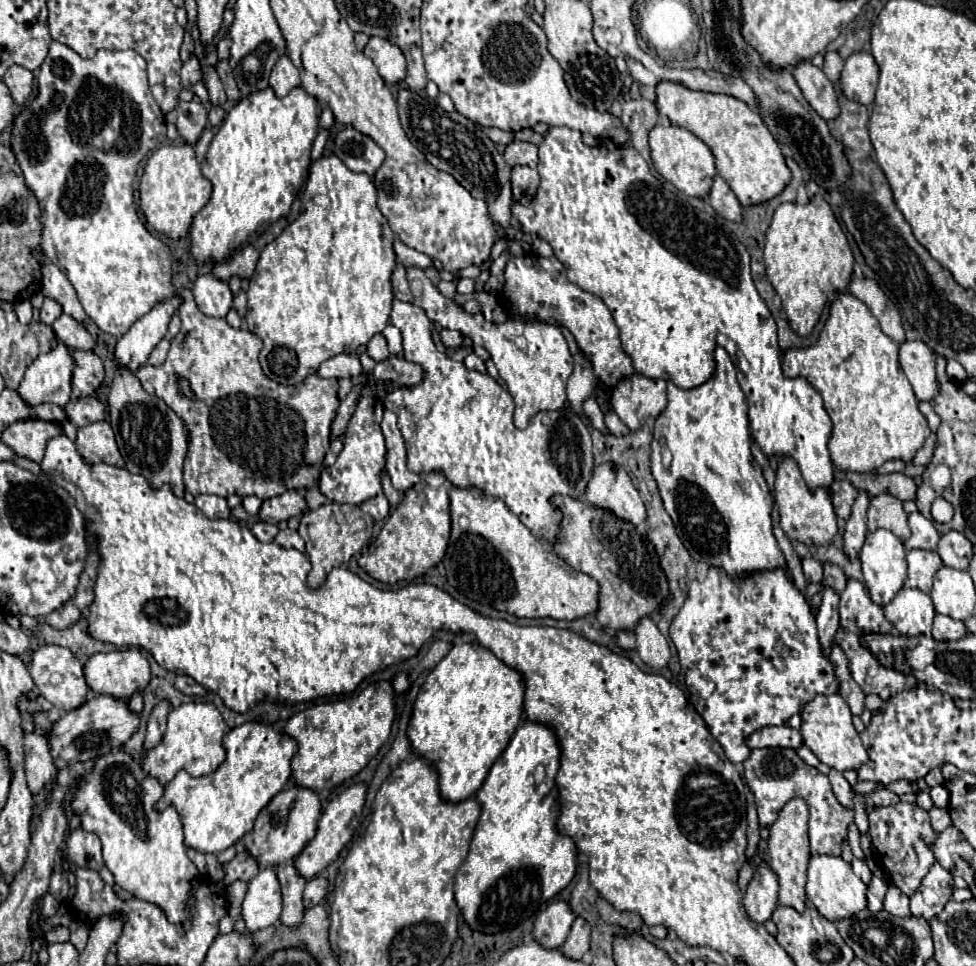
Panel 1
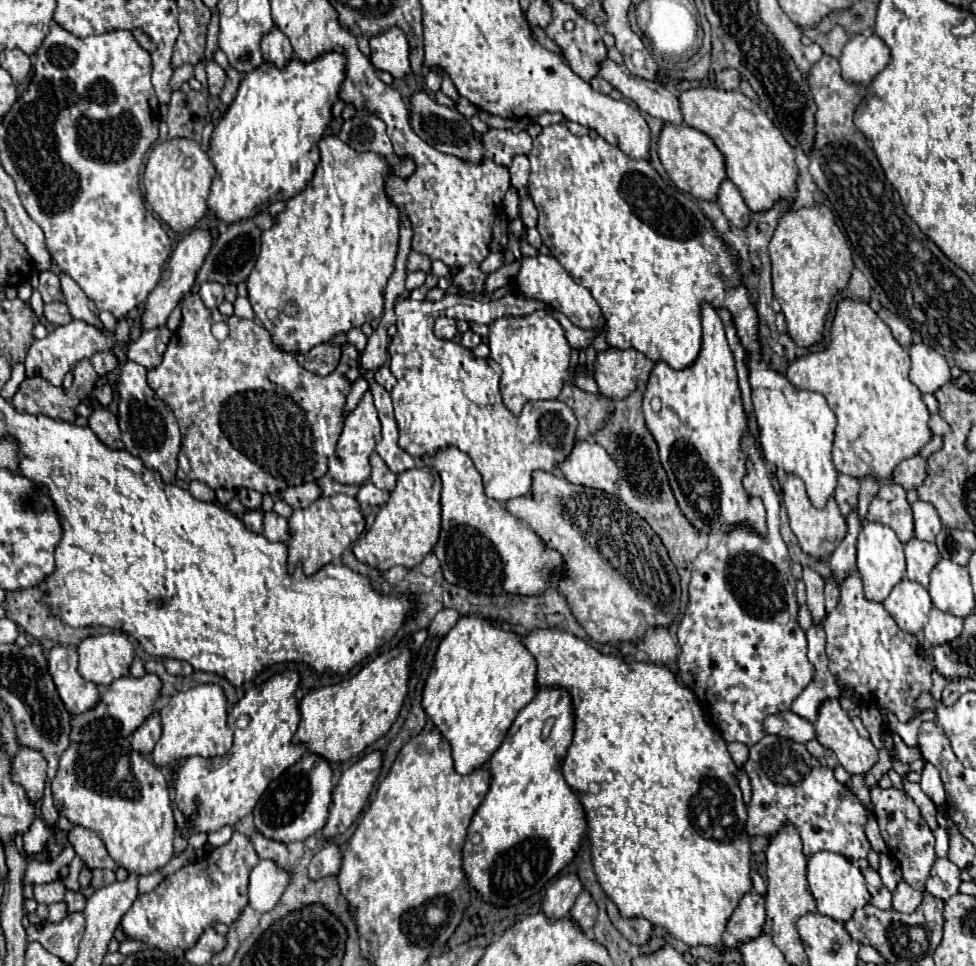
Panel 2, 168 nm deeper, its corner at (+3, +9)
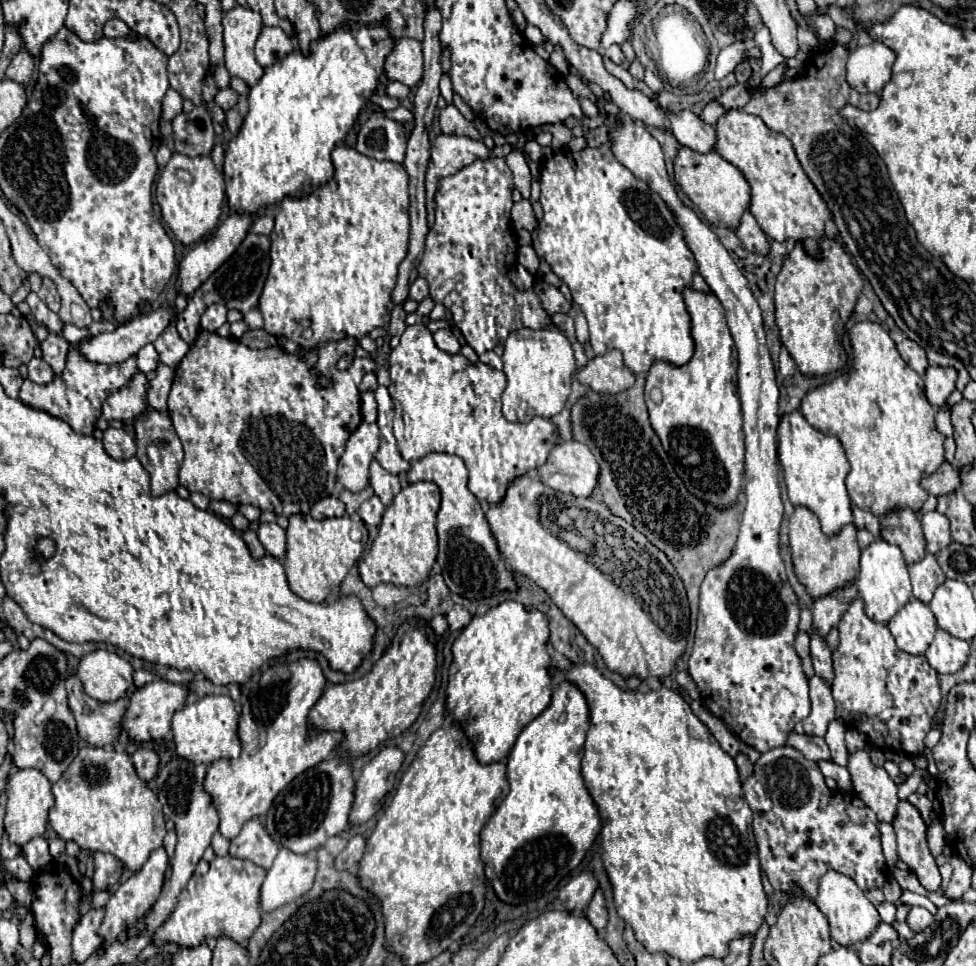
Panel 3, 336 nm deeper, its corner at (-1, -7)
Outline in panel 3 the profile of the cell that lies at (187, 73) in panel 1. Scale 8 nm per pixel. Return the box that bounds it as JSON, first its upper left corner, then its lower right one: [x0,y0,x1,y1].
[162,88,182,120]

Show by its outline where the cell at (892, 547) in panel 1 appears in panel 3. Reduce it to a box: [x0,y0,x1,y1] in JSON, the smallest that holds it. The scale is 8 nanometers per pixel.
[856,540,912,624]

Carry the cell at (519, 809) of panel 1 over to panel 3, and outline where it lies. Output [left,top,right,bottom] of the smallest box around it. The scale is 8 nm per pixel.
[480,682,600,904]

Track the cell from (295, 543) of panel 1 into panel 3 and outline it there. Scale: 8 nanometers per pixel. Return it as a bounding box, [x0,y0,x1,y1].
[256,522,286,560]

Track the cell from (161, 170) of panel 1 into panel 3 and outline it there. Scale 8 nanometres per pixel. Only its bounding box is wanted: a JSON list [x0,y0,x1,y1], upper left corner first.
[156,152,224,246]

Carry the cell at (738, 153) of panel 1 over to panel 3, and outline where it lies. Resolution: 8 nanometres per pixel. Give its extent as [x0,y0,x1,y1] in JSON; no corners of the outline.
[714,110,832,256]

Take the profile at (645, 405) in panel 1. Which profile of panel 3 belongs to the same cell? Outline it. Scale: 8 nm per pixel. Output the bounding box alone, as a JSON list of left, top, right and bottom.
[576,350,634,394]

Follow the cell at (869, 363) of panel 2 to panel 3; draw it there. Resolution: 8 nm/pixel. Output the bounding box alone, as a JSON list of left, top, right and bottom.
[800,322,944,516]

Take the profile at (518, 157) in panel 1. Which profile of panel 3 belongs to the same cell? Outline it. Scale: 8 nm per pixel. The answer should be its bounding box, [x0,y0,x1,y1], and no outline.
[426,134,492,224]

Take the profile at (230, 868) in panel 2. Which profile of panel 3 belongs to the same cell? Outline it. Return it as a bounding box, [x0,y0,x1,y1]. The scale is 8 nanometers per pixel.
[152,854,266,948]

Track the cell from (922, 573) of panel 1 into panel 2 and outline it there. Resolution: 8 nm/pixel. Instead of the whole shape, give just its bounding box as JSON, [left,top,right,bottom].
[904,538,940,586]

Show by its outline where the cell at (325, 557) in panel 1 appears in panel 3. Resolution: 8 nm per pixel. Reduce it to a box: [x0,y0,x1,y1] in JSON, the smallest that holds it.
[286,514,368,602]

